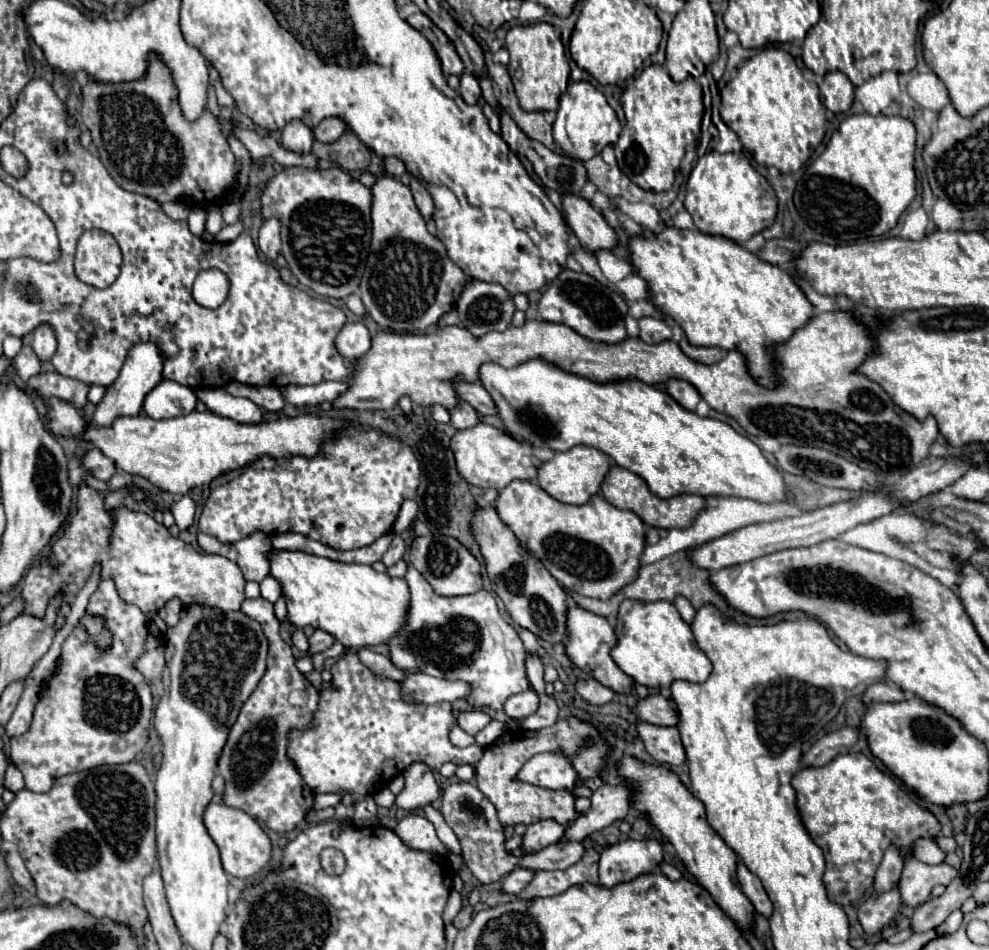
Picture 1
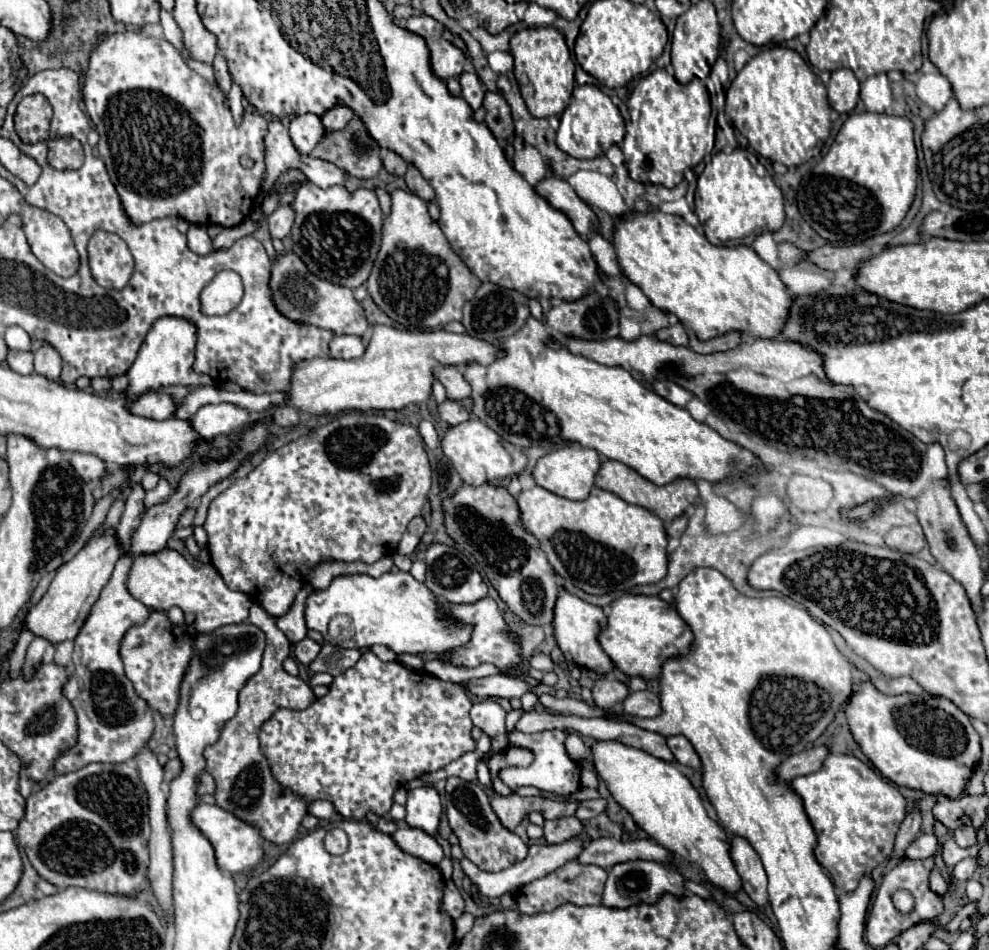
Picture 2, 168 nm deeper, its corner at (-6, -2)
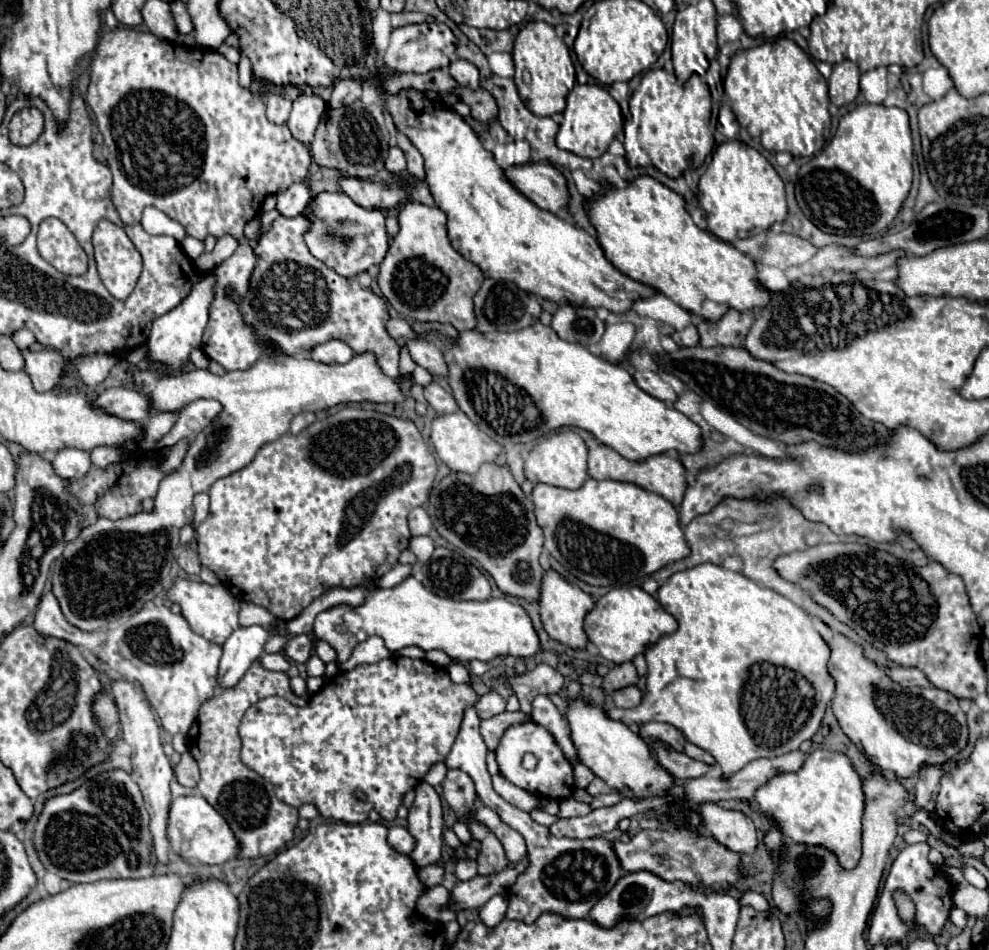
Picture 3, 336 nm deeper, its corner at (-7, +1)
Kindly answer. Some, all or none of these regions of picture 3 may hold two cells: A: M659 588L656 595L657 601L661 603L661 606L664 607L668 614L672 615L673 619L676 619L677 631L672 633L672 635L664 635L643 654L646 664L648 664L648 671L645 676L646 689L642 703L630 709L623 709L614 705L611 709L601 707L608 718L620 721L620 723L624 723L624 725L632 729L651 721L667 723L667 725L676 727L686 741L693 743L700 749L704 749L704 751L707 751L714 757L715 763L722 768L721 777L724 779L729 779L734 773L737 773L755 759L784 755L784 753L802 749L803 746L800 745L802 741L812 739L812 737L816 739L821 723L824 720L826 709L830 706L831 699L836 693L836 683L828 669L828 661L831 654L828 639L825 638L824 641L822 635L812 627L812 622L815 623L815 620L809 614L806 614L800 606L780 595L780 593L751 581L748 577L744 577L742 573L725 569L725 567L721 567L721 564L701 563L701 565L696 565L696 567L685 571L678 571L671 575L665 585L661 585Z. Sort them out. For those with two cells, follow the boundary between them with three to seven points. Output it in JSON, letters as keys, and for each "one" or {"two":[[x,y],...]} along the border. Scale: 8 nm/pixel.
{"A":"one"}

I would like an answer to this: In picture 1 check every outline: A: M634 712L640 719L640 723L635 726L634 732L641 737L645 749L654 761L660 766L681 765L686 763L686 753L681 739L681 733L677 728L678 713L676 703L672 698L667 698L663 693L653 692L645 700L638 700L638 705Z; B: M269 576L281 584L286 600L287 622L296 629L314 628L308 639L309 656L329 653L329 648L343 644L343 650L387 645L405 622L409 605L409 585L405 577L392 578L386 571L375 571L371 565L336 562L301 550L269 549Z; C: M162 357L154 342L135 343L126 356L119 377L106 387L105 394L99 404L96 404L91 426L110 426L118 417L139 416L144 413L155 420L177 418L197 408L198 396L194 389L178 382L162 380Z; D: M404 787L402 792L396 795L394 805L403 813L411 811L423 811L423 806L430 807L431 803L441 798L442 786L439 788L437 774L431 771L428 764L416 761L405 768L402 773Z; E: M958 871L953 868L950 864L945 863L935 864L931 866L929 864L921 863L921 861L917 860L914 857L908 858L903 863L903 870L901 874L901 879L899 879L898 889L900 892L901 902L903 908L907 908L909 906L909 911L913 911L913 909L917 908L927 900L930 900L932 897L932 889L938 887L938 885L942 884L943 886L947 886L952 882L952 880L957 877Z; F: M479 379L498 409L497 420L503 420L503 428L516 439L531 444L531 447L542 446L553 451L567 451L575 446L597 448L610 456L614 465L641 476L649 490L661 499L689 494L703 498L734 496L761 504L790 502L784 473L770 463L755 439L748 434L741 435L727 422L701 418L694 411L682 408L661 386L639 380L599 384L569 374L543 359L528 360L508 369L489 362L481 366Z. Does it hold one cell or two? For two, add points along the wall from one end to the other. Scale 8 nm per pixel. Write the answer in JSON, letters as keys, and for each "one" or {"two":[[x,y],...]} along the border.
{"A":{"two":[[640,721],[658,725],[676,727]]},"B":{"two":[[315,629],[324,629],[333,636],[337,643]]},"C":{"two":[[162,380],[144,398],[142,403],[144,412]]},"D":"one","E":"one","F":"one"}

